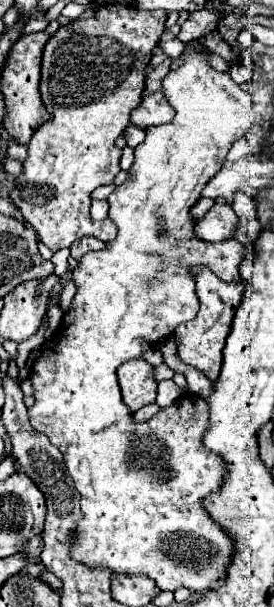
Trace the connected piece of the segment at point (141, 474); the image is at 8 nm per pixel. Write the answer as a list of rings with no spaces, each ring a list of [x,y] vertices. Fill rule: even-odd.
[[[196,45],[194,47],[194,55],[190,55],[184,61],[184,65],[180,65],[176,71],[170,71],[164,77],[164,81],[162,81],[164,95],[168,97],[170,105],[176,109],[176,115],[166,125],[148,127],[146,129],[146,141],[138,149],[134,149],[136,159],[134,159],[132,169],[128,171],[130,177],[126,179],[126,183],[116,187],[108,195],[108,199],[106,199],[110,203],[108,215],[116,223],[118,235],[116,235],[114,241],[110,241],[106,245],[106,249],[102,249],[102,251],[90,251],[82,259],[78,259],[78,267],[74,269],[76,297],[72,301],[72,307],[64,315],[62,325],[56,331],[56,335],[52,339],[48,339],[46,345],[42,345],[40,357],[36,359],[36,363],[30,369],[30,381],[32,381],[32,387],[34,387],[34,405],[28,409],[30,423],[32,423],[32,427],[36,431],[44,433],[50,439],[50,443],[56,445],[64,453],[66,469],[72,475],[72,481],[74,481],[74,485],[76,485],[76,489],[80,493],[82,519],[78,521],[78,527],[68,537],[70,539],[70,547],[72,547],[70,557],[74,561],[84,563],[84,565],[94,567],[94,569],[108,569],[110,573],[146,575],[162,591],[176,591],[180,587],[186,587],[186,589],[192,589],[192,591],[206,591],[214,583],[218,583],[222,577],[226,577],[226,571],[228,571],[228,565],[230,565],[230,557],[234,557],[234,539],[230,539],[230,535],[226,535],[226,529],[222,525],[218,525],[218,523],[214,523],[214,519],[210,519],[210,515],[208,515],[208,511],[204,507],[206,495],[212,495],[214,491],[218,491],[218,487],[222,487],[222,483],[226,479],[226,463],[222,463],[222,459],[218,459],[214,455],[214,451],[206,451],[206,447],[202,447],[202,435],[208,431],[208,425],[210,425],[210,407],[208,407],[208,401],[202,399],[200,395],[188,393],[188,395],[180,397],[176,403],[172,403],[170,407],[160,409],[152,419],[136,425],[134,415],[130,415],[130,409],[126,407],[126,403],[122,403],[122,393],[118,381],[116,381],[116,369],[118,369],[120,363],[130,361],[130,359],[140,359],[146,351],[154,349],[160,343],[160,339],[170,337],[180,323],[188,323],[198,313],[198,297],[196,297],[196,291],[194,291],[194,275],[190,275],[190,267],[194,267],[194,265],[208,267],[222,281],[234,281],[234,283],[242,281],[242,271],[240,271],[240,263],[244,259],[244,247],[242,247],[242,243],[238,239],[234,239],[234,237],[226,239],[226,241],[220,241],[220,243],[206,243],[206,241],[198,239],[194,235],[194,223],[196,223],[196,219],[192,215],[192,207],[198,203],[200,191],[204,189],[206,181],[220,171],[220,167],[222,167],[222,163],[226,159],[226,153],[232,147],[234,139],[238,135],[242,135],[246,129],[252,127],[252,117],[254,117],[252,99],[250,99],[248,93],[242,91],[242,87],[236,81],[232,81],[232,77],[228,73],[220,73],[220,71],[212,69],[206,63],[206,57],[202,53],[204,53],[204,49],[200,45]],[[166,469],[170,471],[170,477],[160,477]]]

